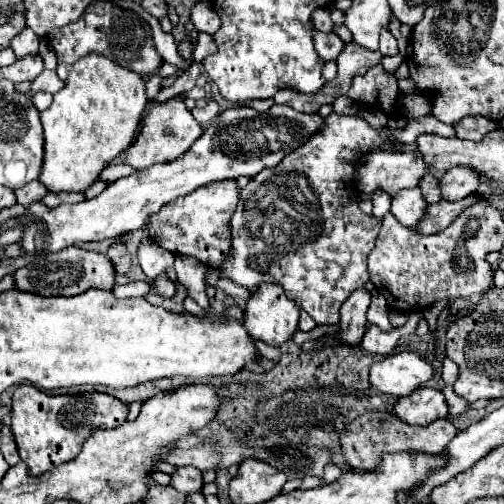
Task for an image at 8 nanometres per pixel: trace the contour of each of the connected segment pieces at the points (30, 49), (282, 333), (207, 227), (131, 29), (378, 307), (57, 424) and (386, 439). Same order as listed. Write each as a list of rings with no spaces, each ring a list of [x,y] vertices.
[[[23,29],[23,33],[19,33],[13,41],[11,41],[11,49],[15,51],[17,59],[25,59],[27,55],[37,55],[39,53],[39,37],[35,37],[35,33],[31,33],[31,29]]]
[[[259,285],[247,299],[243,325],[253,339],[281,345],[297,331],[299,307],[287,299],[279,285]]]
[[[237,179],[231,181],[217,181],[215,185],[203,185],[203,189],[195,189],[187,197],[177,197],[163,205],[163,209],[151,217],[151,225],[147,225],[149,237],[161,245],[163,249],[175,255],[191,255],[203,265],[217,269],[231,251],[231,227],[229,219],[239,201],[239,183]]]
[[[97,1],[95,5],[91,5],[87,9],[87,13],[83,13],[83,17],[79,17],[79,21],[65,25],[63,29],[53,29],[49,33],[49,43],[53,45],[55,53],[57,53],[57,75],[59,79],[67,81],[67,75],[71,71],[71,67],[87,53],[101,53],[113,61],[117,61],[119,65],[133,69],[135,73],[147,77],[153,75],[159,65],[163,63],[161,55],[157,53],[155,45],[153,45],[153,35],[151,35],[151,27],[149,23],[139,17],[137,13],[133,15],[133,11],[129,9],[121,9],[119,5],[111,5],[109,1]]]
[[[373,289],[371,293],[373,293],[373,301],[371,301],[371,307],[367,311],[367,323],[377,325],[383,331],[393,329],[389,319],[387,319],[387,301],[385,301],[385,297],[381,297],[377,289]]]
[[[19,385],[13,393],[13,423],[19,455],[27,463],[33,477],[71,461],[79,455],[85,439],[97,429],[111,429],[121,425],[129,415],[129,405],[107,393],[79,393],[79,395],[47,395],[37,387]]]
[[[365,413],[357,417],[347,429],[341,433],[341,449],[347,463],[357,471],[373,471],[383,453],[425,453],[425,455],[439,455],[443,447],[457,435],[457,429],[449,419],[435,419],[431,425],[409,425],[401,421],[393,413]]]

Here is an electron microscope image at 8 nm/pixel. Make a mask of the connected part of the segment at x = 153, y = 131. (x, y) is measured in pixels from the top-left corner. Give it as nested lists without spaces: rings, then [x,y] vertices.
[[[179,95],[171,97],[167,101],[155,103],[149,109],[149,113],[143,117],[141,133],[139,133],[135,145],[131,145],[127,151],[123,151],[119,157],[115,157],[113,163],[123,163],[123,165],[131,165],[135,169],[145,169],[147,165],[155,165],[159,161],[171,161],[171,157],[179,157],[179,153],[183,153],[183,149],[187,149],[187,145],[191,145],[191,141],[195,141],[195,137],[199,137],[199,133],[203,133],[203,127],[195,121],[191,111],[185,107],[183,99]]]

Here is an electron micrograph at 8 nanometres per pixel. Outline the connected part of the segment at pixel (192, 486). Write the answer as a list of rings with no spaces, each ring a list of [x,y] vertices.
[[[179,467],[171,477],[173,477],[171,485],[185,495],[197,493],[203,489],[203,475],[195,467]]]

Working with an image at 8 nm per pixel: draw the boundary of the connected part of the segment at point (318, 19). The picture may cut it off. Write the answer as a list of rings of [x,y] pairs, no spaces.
[[[327,7],[317,9],[317,11],[313,13],[313,25],[315,25],[317,31],[323,31],[323,33],[333,31],[333,21],[331,21],[331,17],[329,17],[329,9],[327,9]]]

